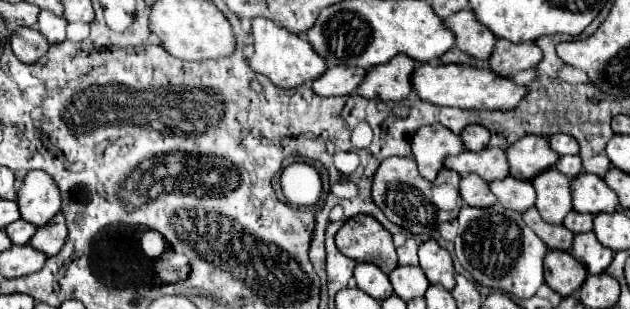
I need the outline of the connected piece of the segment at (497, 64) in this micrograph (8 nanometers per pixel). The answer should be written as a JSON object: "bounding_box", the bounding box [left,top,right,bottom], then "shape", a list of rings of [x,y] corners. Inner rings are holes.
{"bounding_box":[489,40,543,76],"shape":[[[497,40],[495,50],[489,58],[489,68],[501,76],[513,76],[521,70],[537,66],[541,58],[543,52],[535,42],[511,44],[509,40]]]}

